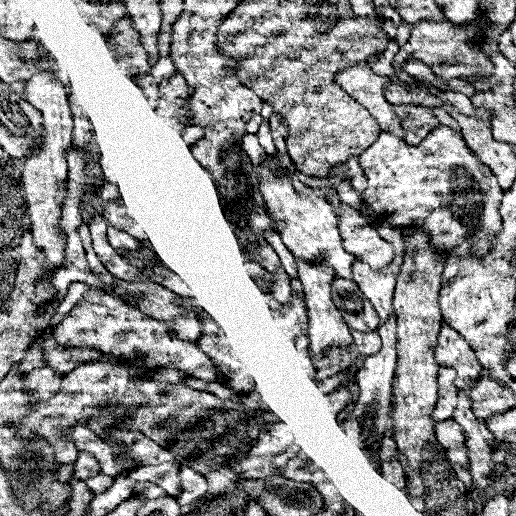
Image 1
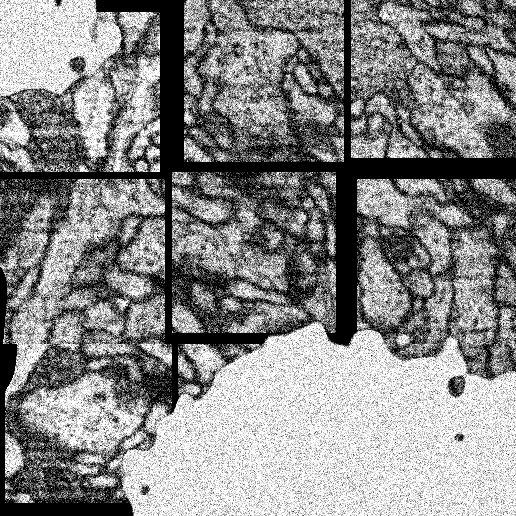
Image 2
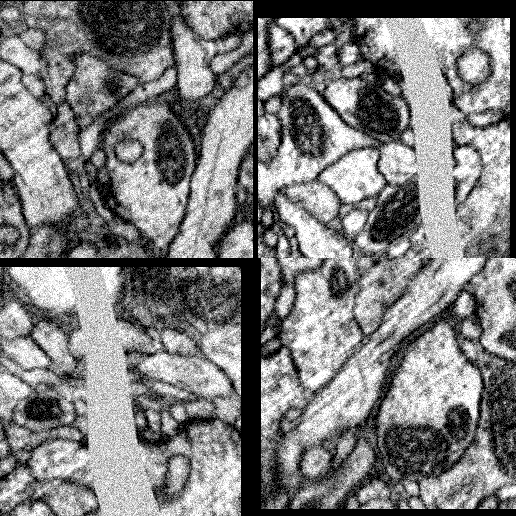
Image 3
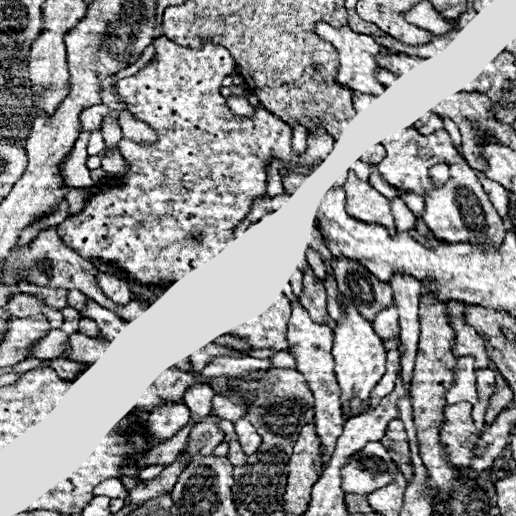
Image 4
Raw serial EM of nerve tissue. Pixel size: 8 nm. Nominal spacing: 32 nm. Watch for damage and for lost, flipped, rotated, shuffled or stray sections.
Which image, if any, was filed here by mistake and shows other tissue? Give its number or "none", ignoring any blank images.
3

